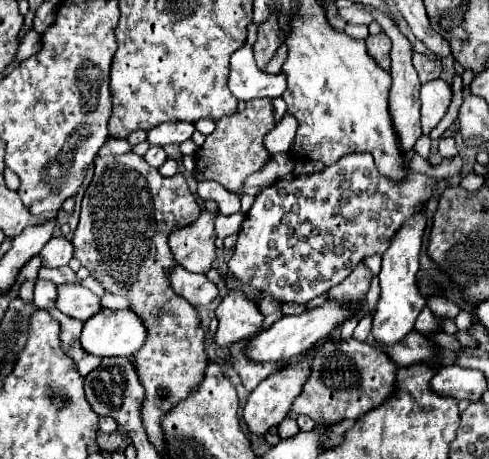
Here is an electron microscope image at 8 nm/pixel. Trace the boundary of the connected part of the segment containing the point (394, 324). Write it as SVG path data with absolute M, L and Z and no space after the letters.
M422 211L414 213L402 223L398 233L392 237L392 245L382 255L382 271L378 273L382 295L374 313L374 327L372 327L372 337L382 345L394 345L396 341L402 341L408 335L408 331L414 329L416 317L426 307L426 299L420 295L416 285L418 253L420 253L424 229L426 229L424 213Z

